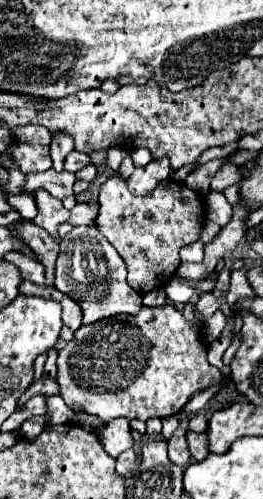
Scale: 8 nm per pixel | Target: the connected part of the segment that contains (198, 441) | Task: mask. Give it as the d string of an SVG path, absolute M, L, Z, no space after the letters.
M188 431L188 433L186 433L186 441L188 441L188 449L190 449L192 459L196 459L196 461L206 459L206 455L208 455L210 451L208 451L208 443L206 443L206 435L204 435L204 433Z

